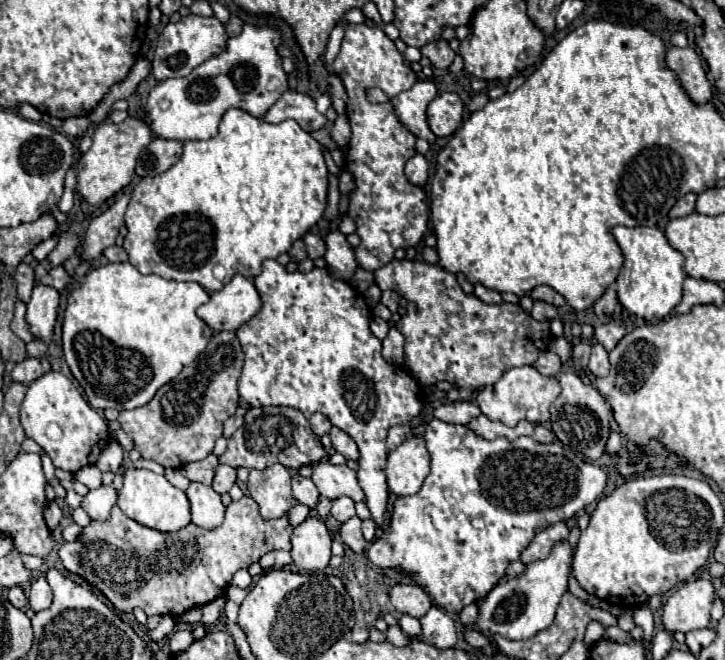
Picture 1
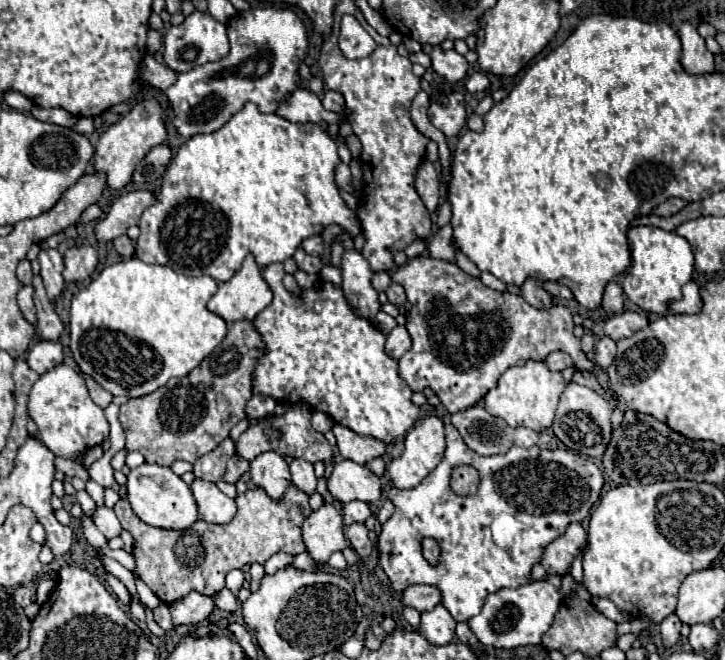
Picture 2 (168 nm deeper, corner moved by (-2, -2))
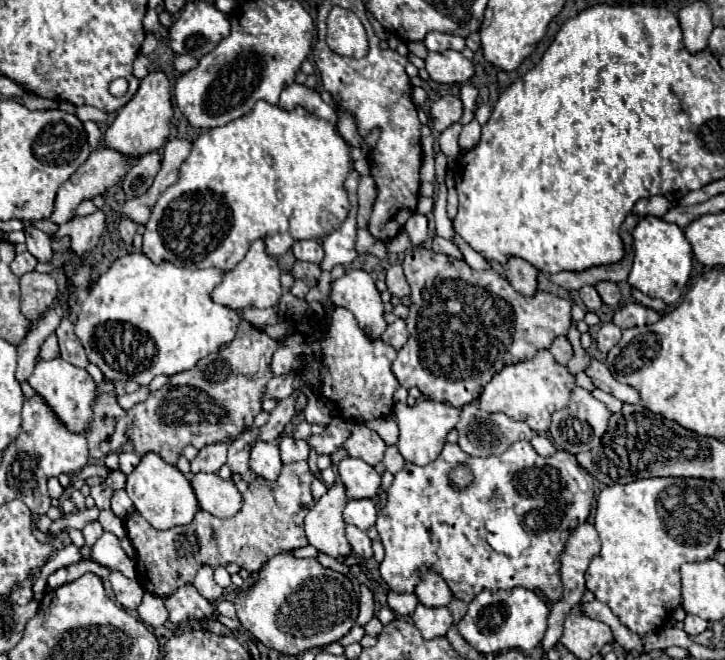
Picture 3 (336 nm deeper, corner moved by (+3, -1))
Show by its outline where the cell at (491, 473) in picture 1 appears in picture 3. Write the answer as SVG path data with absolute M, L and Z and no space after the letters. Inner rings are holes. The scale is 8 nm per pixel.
M518 441L502 455L482 459L470 457L458 445L446 443L434 463L426 467L406 463L404 469L394 475L394 481L386 491L388 503L376 521L376 529L386 551L384 561L380 563L380 575L392 591L412 593L424 571L432 567L442 575L454 599L464 603L470 603L484 589L510 591L514 587L526 587L546 595L548 601L556 601L562 595L558 557L568 535L590 515L594 499L592 487L594 483L590 473L582 469L576 457L568 451L556 451L550 457L542 457L534 453L534 447L528 441ZM456 463L468 465L474 473L474 485L466 491L454 491L450 487L448 471Z

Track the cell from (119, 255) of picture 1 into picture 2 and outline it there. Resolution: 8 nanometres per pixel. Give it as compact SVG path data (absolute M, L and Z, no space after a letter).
M123 234L123 236L115 238L115 240L113 240L113 244L115 244L115 250L117 250L121 256L125 256L125 258L131 258L131 256L135 254L133 242L131 242L131 238L129 238L127 234Z

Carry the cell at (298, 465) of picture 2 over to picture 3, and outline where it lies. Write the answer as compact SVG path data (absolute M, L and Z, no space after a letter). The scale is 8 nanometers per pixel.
M282 437L280 453L282 453L282 463L298 463L298 461L308 461L310 447L306 445L306 441L294 437Z

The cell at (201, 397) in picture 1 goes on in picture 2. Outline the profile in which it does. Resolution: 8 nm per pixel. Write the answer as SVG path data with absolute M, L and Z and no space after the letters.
M251 320L231 322L227 338L185 378L171 378L159 390L147 396L131 398L127 404L121 406L119 420L127 436L125 450L127 452L137 450L145 456L147 462L155 462L161 466L171 466L175 460L187 460L193 464L197 458L215 450L229 436L231 428L247 416L245 406L253 396L253 372L263 350L265 350L265 342Z

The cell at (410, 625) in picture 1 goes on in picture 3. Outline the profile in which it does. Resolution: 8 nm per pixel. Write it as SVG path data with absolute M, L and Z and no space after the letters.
M390 591L388 593L388 605L396 615L402 615L402 617L408 619L416 609L418 599L416 599L416 595L402 595L402 593Z

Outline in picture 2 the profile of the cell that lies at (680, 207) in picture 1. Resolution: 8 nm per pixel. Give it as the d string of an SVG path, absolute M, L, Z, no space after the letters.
M669 198L669 200L665 200L663 204L659 204L653 212L655 212L657 216L673 216L673 214L677 214L685 204L687 204L687 202L681 200L681 198Z

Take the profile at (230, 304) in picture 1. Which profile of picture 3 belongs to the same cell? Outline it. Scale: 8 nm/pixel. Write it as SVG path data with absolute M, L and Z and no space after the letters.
M258 239L250 245L246 257L232 271L224 273L222 283L212 291L212 301L226 305L234 311L242 311L246 307L266 309L266 307L276 307L280 303L282 293L284 293L284 289L280 285L280 267L274 257L266 255L264 241Z

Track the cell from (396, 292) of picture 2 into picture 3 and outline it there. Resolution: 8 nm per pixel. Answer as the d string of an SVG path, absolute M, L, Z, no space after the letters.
M392 265L386 273L386 287L394 297L406 297L410 293L410 287L406 283L406 277L402 273L402 265Z

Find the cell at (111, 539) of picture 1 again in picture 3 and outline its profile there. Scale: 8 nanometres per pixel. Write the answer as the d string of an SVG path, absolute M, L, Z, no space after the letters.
M306 461L290 463L282 467L278 481L266 481L256 477L248 489L242 493L242 509L230 519L218 519L208 511L198 511L200 525L196 519L190 525L158 531L140 513L130 513L124 521L128 537L136 549L136 575L138 583L158 597L172 595L180 585L192 583L196 571L202 565L226 567L238 563L242 569L256 573L270 557L278 553L292 551L296 547L308 545L304 535L304 515L308 507L314 505L310 483L314 475L308 469Z

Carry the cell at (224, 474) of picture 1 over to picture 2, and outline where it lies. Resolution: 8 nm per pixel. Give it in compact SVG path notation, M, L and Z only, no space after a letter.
M233 454L233 456L229 458L227 474L225 474L223 480L227 480L227 482L237 482L237 480L241 478L241 474L245 474L247 470L249 470L249 460L245 460L245 458Z

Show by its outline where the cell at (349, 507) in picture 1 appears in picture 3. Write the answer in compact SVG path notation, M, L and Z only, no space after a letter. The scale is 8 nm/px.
M370 499L348 501L344 509L344 523L352 523L358 529L366 531L376 523L376 505Z

